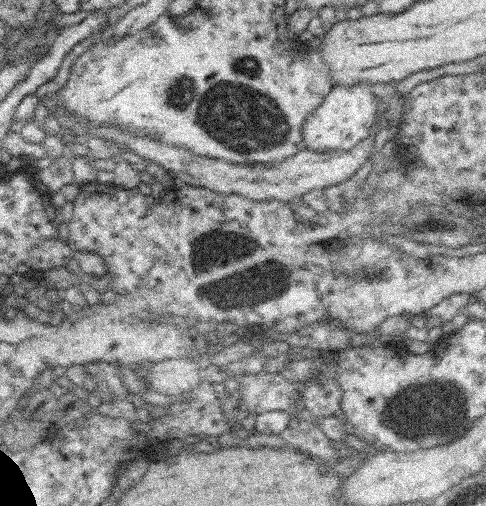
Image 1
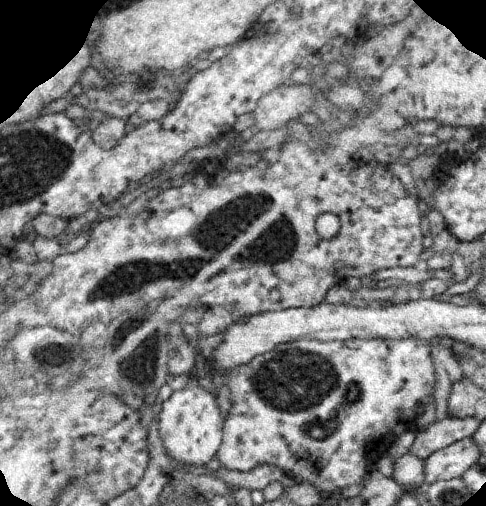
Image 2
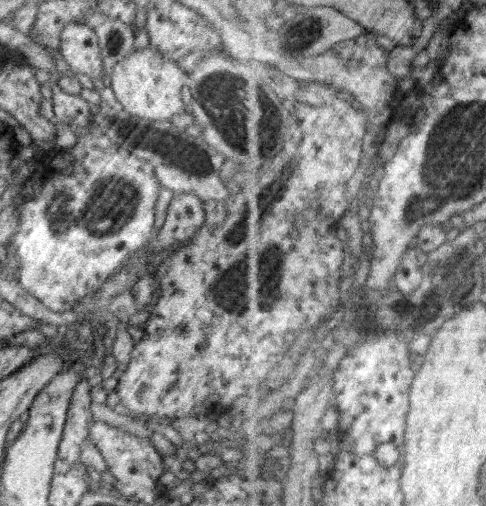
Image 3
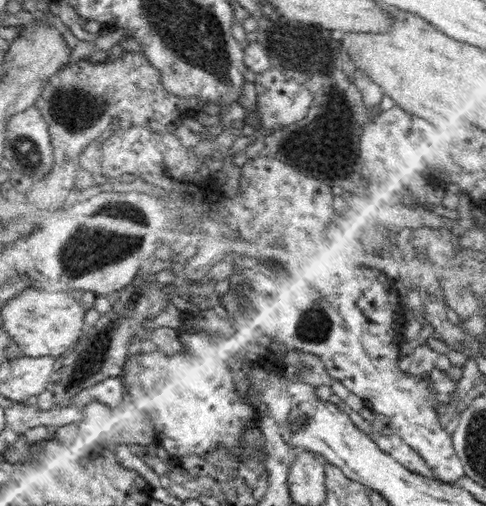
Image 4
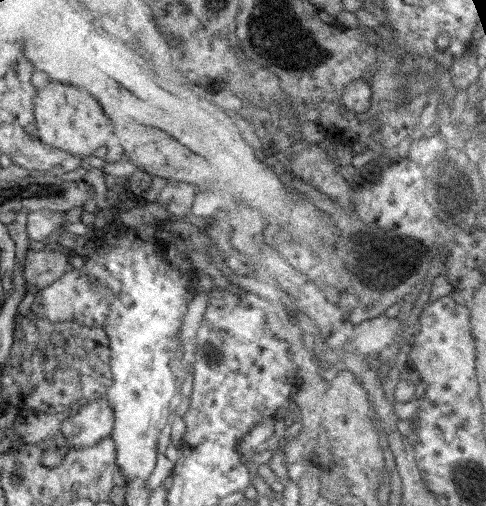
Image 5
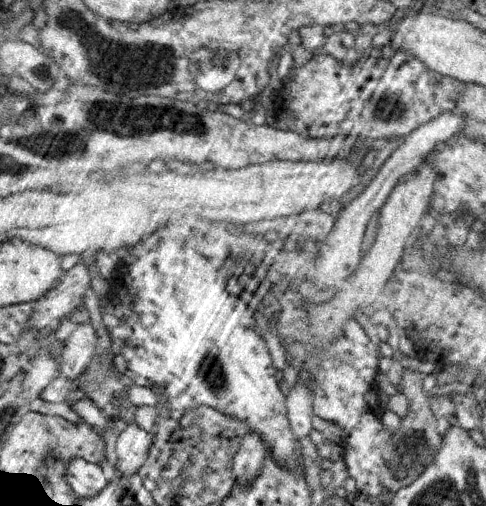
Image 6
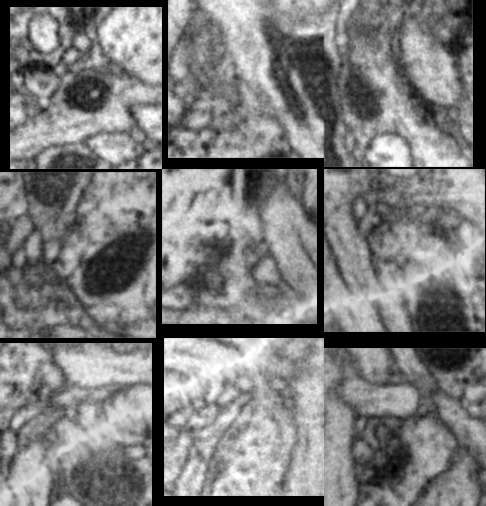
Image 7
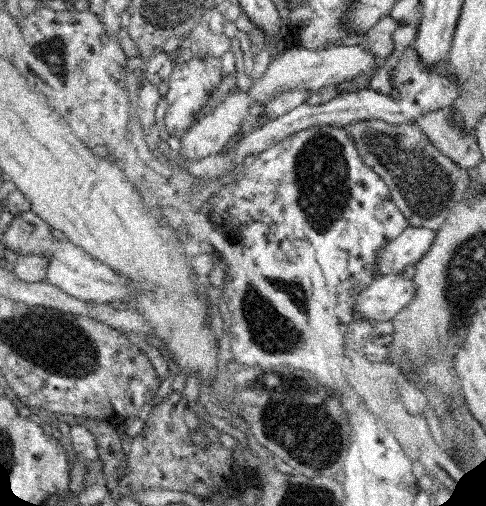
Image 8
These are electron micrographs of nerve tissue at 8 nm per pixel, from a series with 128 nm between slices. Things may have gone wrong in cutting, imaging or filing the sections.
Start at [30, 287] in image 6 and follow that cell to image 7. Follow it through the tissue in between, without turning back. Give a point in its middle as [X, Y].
[148, 36]

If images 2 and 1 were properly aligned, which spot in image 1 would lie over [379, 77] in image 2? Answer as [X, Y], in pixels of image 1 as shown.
[53, 368]

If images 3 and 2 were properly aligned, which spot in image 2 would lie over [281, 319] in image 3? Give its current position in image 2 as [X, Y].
[266, 180]

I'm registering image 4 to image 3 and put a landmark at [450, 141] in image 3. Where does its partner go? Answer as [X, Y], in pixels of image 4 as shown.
[163, 34]

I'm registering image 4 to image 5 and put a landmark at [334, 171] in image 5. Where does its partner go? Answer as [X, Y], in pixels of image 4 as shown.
[223, 135]

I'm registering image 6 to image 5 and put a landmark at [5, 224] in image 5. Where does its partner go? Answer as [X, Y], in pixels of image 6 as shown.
[50, 395]

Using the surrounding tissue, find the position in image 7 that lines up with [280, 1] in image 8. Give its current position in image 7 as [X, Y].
[20, 411]

